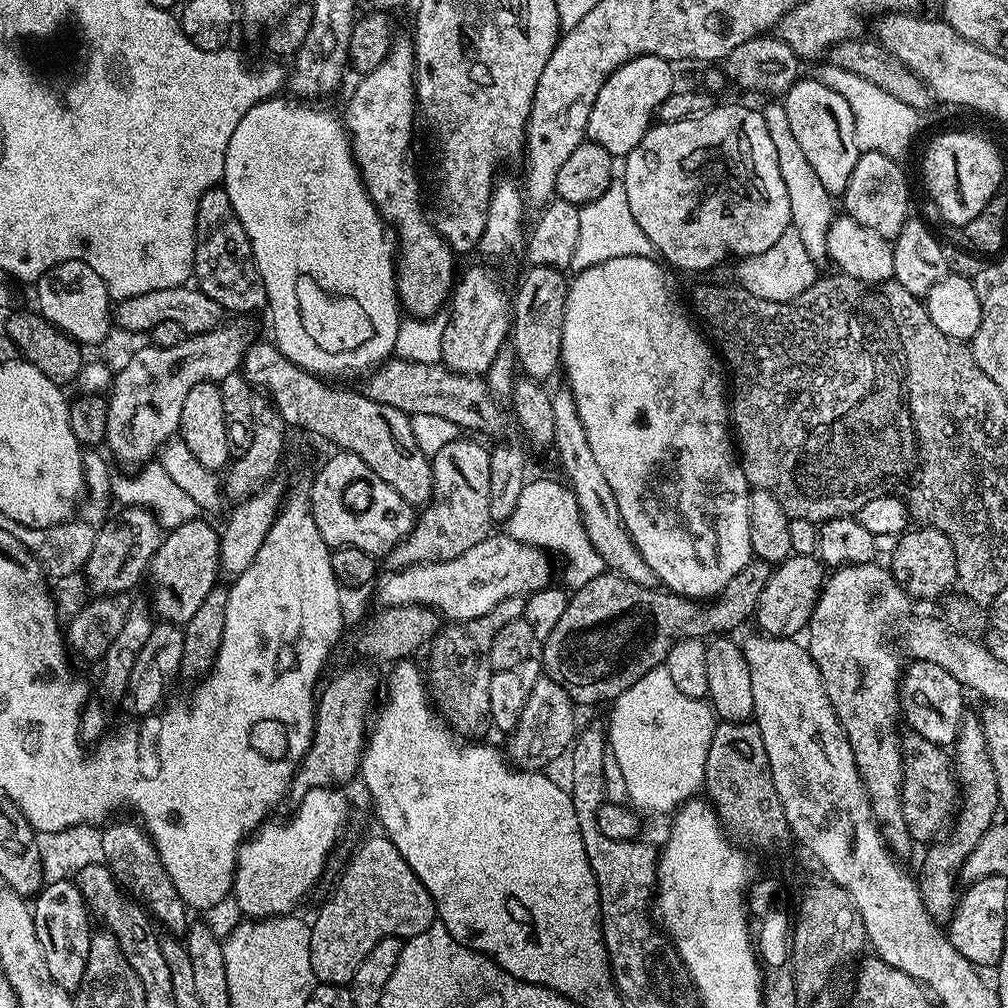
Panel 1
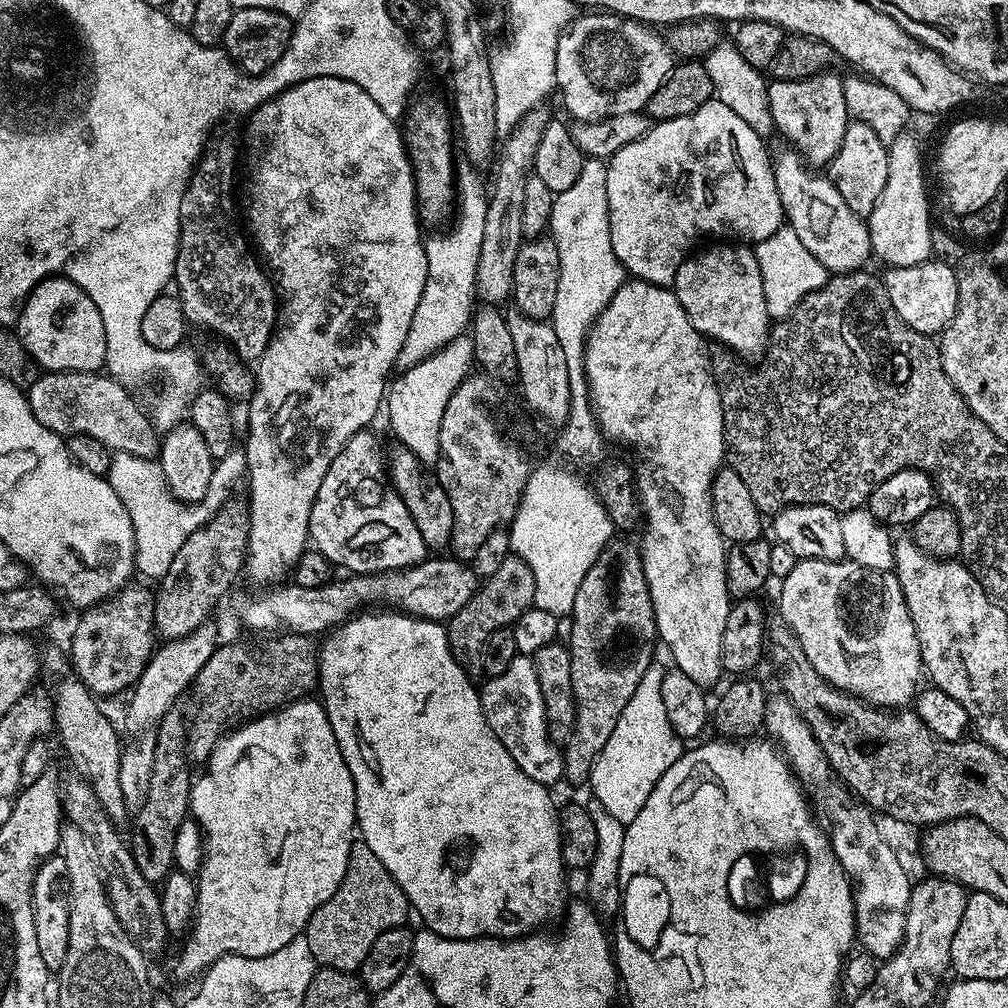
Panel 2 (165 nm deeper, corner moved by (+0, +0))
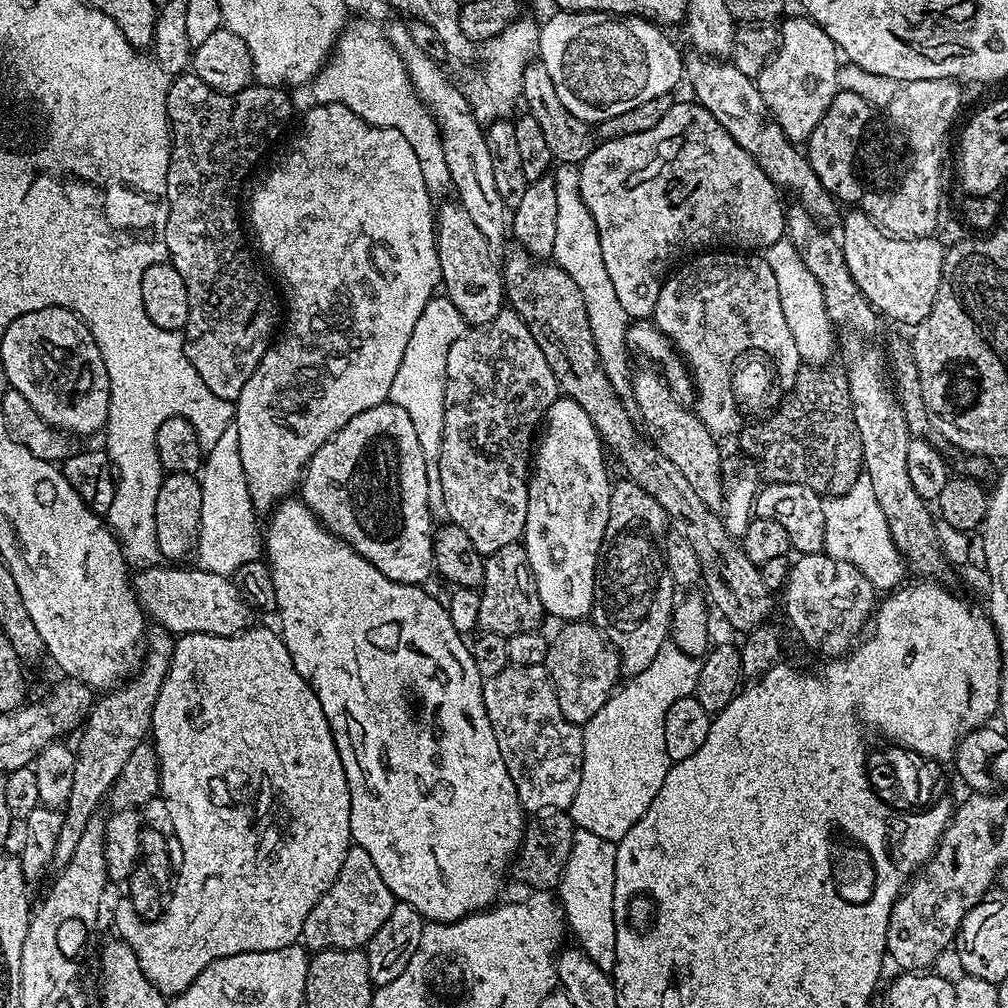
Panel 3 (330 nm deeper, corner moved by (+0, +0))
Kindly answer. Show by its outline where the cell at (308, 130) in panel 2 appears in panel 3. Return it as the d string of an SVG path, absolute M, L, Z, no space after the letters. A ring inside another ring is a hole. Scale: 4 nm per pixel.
M313 104L308 111L299 117L300 129L292 136L292 145L277 158L272 164L272 169L264 176L264 181L257 186L252 192L252 201L249 202L248 208L246 204L246 220L252 223L252 232L256 235L256 240L260 243L260 252L268 259L268 264L284 279L284 284L288 287L288 308L286 304L286 319L282 324L282 331L275 337L274 343L266 350L266 354L258 362L258 366L254 370L254 374L250 374L250 382L246 382L246 386L242 386L242 394L234 402L236 410L235 423L238 426L238 450L242 453L242 470L246 470L246 486L250 486L250 498L255 506L257 513L268 514L275 509L281 500L289 499L293 495L292 492L301 487L304 479L304 469L308 467L309 462L314 458L314 454L324 445L327 440L332 437L339 428L346 426L346 422L350 422L350 418L354 418L358 414L362 414L366 410L370 410L374 406L385 403L390 394L390 386L394 382L394 374L398 374L398 366L402 366L402 354L406 354L406 342L410 342L410 334L414 334L414 322L418 322L418 317L422 315L422 310L426 310L428 301L437 295L438 289L441 287L440 263L438 262L438 250L436 249L436 222L434 219L434 197L428 191L426 186L426 178L422 178L422 166L418 166L418 157L414 155L414 146L410 146L410 142L406 142L406 138L402 138L402 134L398 134L398 130L393 128L379 128L370 122L366 122L361 116L356 116L354 110L350 110L345 104Z

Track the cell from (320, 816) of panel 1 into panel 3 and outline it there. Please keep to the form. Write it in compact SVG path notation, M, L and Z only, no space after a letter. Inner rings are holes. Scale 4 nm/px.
M253 626L236 636L211 636L197 632L181 635L172 649L172 664L162 682L162 690L158 690L158 702L154 702L150 736L156 747L157 758L160 759L159 795L164 798L164 808L168 811L169 822L172 823L171 835L178 849L178 871L170 888L172 896L170 892L164 912L157 920L143 920L134 916L132 908L124 898L117 902L116 909L112 912L112 920L116 923L115 935L128 944L130 950L134 950L142 974L146 974L148 981L163 996L171 998L179 992L185 992L190 982L194 982L194 978L198 978L198 974L202 974L202 970L206 970L210 962L218 962L218 958L243 952L282 950L301 939L306 914L314 910L318 898L322 898L322 894L326 894L326 890L330 890L330 886L338 878L338 870L342 870L342 862L352 844L350 790L342 758L338 754L332 731L326 722L326 714L322 710L322 702L318 702L314 690L302 678L302 674L294 670L294 662L290 658L290 650L286 650L284 637L273 629L271 632L268 628Z

